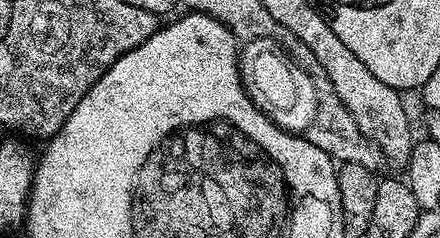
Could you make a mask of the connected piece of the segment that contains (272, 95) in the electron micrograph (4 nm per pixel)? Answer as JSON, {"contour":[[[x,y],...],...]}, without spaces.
{"contour":[[[273,39],[246,41],[238,55],[238,68],[245,92],[273,124],[294,134],[309,128],[317,109],[317,91],[310,76]]]}

